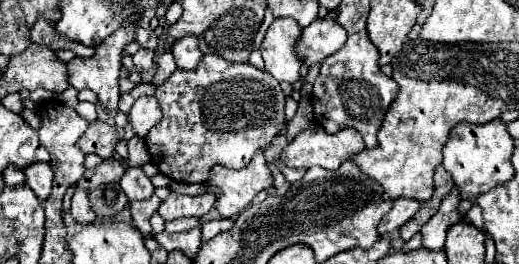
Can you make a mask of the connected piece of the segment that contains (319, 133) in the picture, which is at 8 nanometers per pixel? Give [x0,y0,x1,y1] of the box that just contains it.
[281,127,365,169]

